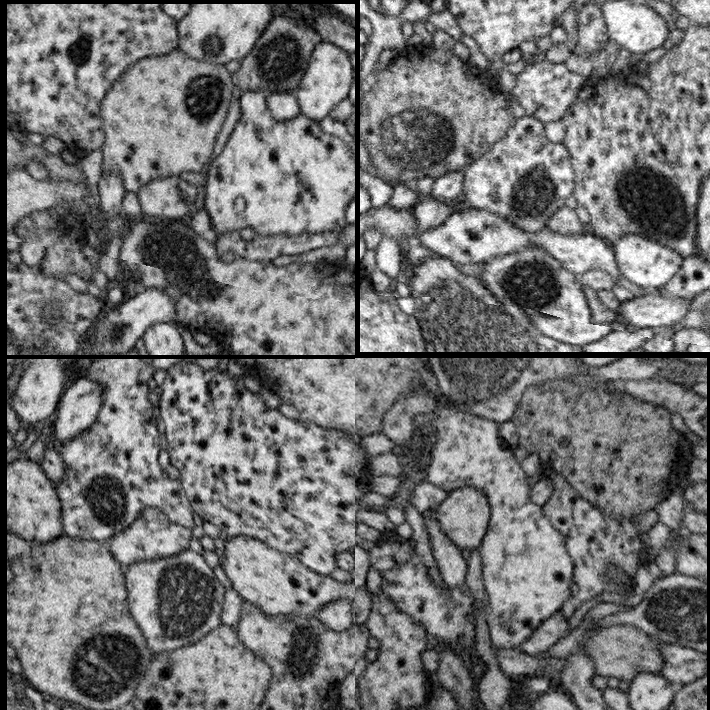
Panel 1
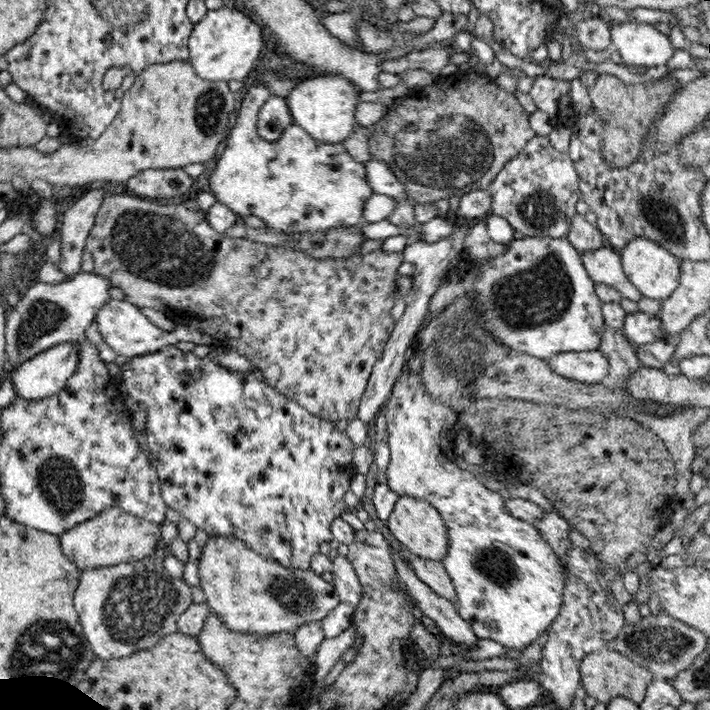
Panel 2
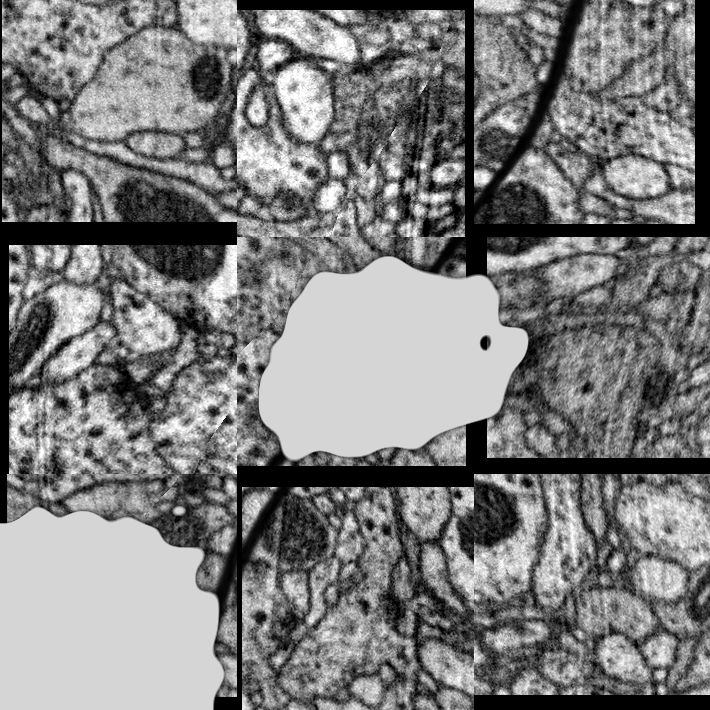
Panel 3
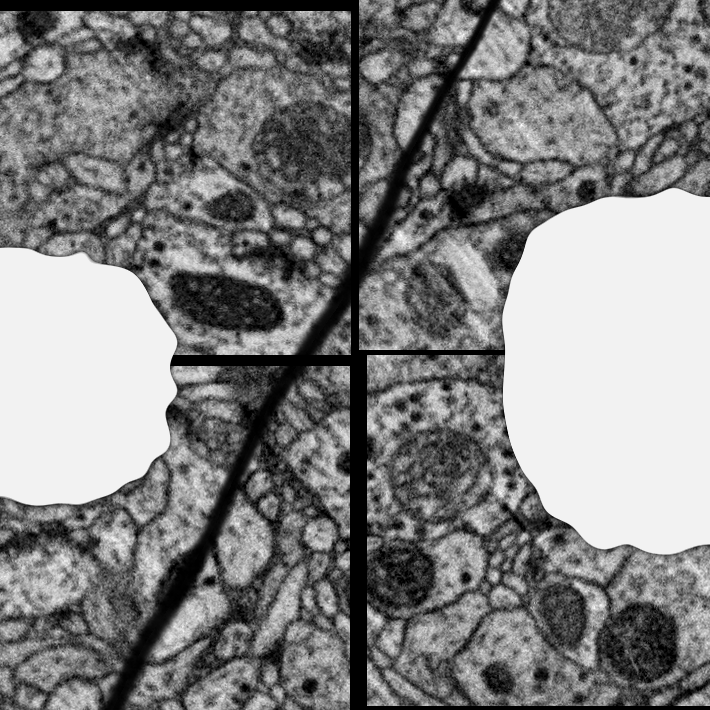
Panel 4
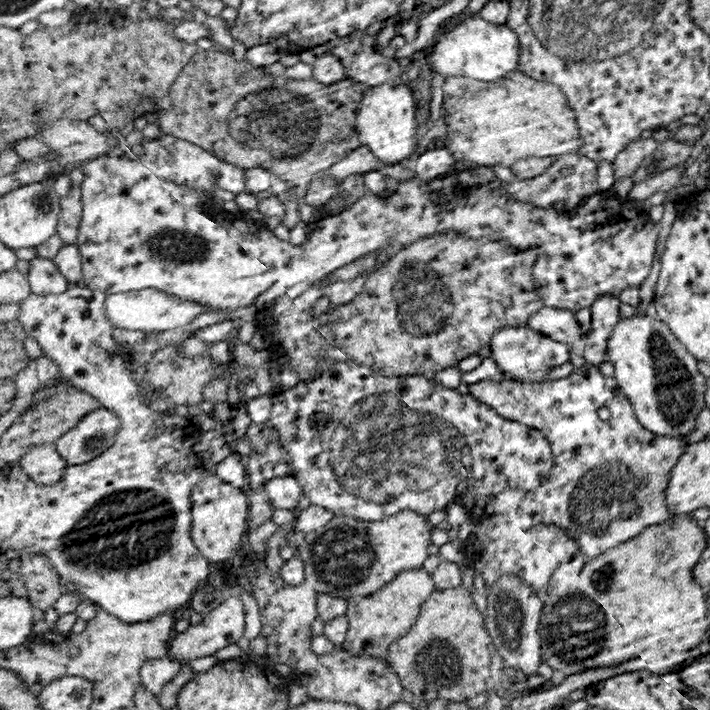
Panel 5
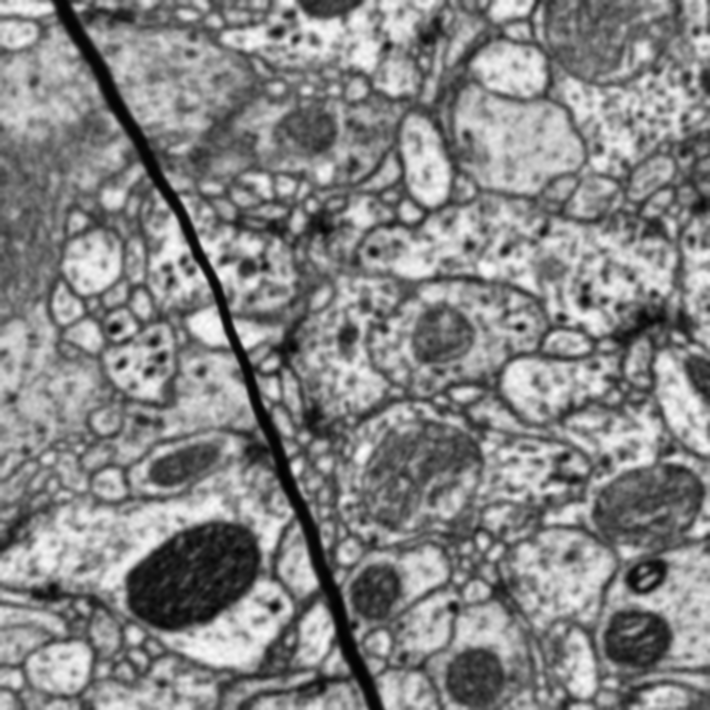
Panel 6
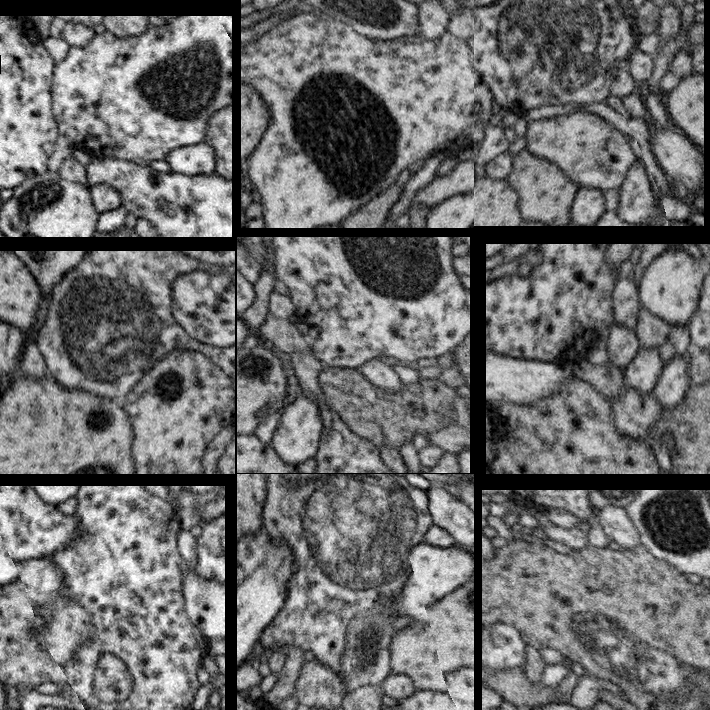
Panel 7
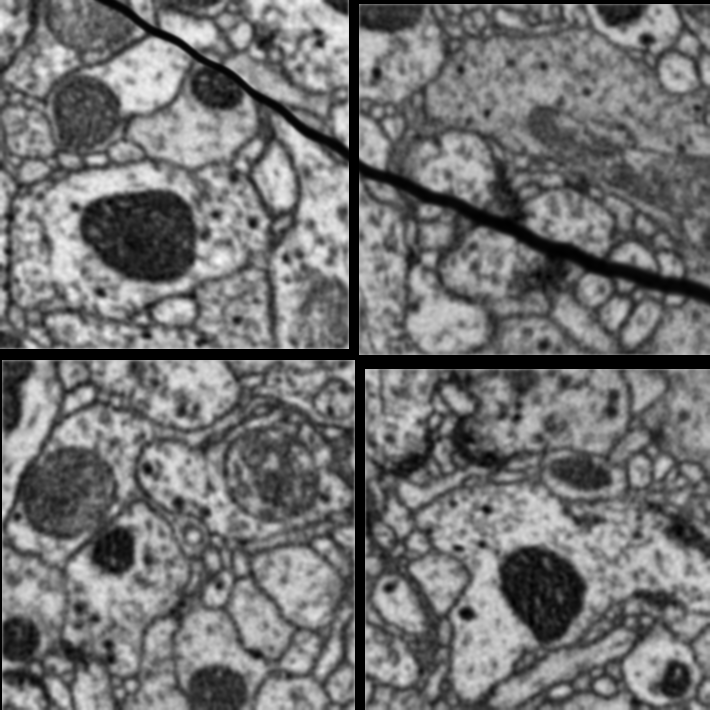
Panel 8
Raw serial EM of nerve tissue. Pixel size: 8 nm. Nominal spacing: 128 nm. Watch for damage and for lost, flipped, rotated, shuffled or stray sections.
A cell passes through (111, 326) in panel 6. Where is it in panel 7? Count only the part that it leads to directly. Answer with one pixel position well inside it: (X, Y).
(645, 370)

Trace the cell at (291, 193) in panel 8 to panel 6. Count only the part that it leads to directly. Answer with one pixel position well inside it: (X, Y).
(428, 168)

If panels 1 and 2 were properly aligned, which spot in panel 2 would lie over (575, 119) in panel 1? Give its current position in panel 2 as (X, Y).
(585, 132)

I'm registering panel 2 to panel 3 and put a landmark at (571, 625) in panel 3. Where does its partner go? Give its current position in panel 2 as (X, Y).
(580, 686)

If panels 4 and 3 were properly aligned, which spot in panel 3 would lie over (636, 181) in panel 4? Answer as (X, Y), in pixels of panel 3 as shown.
(62, 143)

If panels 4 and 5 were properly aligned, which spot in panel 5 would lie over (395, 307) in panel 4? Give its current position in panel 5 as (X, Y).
(383, 301)

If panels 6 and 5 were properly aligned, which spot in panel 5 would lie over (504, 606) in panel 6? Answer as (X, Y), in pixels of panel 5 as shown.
(468, 591)

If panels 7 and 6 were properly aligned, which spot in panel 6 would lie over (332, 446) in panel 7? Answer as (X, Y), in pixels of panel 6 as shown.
(396, 196)

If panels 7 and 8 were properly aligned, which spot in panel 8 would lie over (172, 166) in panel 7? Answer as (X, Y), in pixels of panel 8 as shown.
(141, 317)

